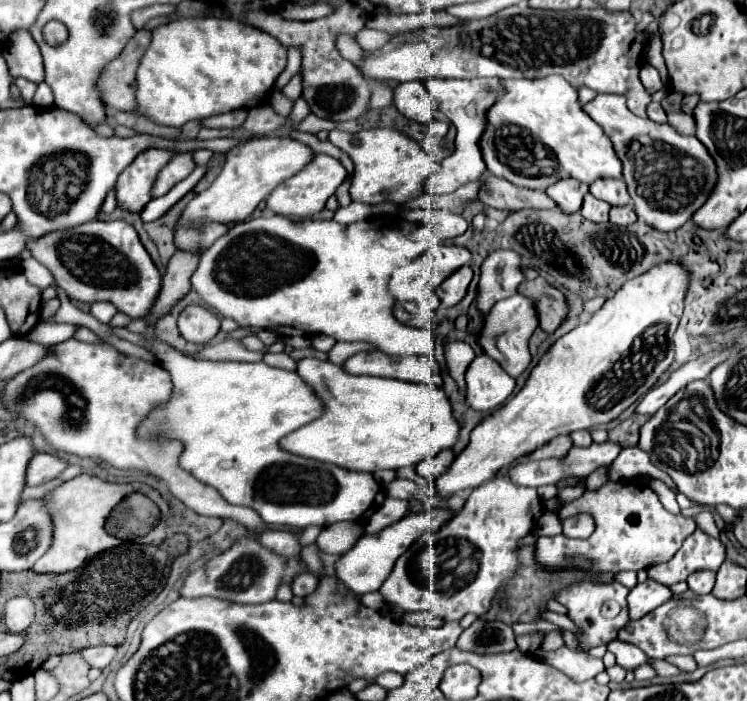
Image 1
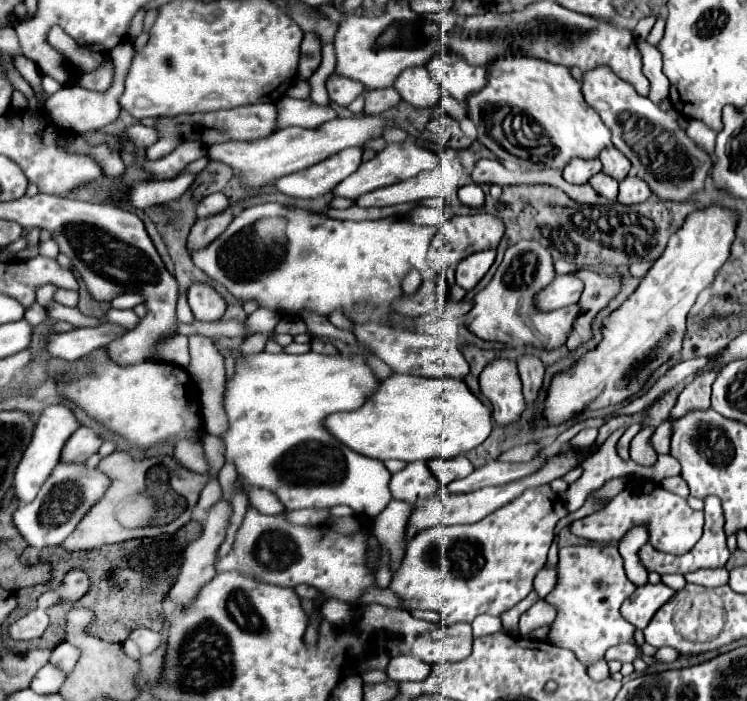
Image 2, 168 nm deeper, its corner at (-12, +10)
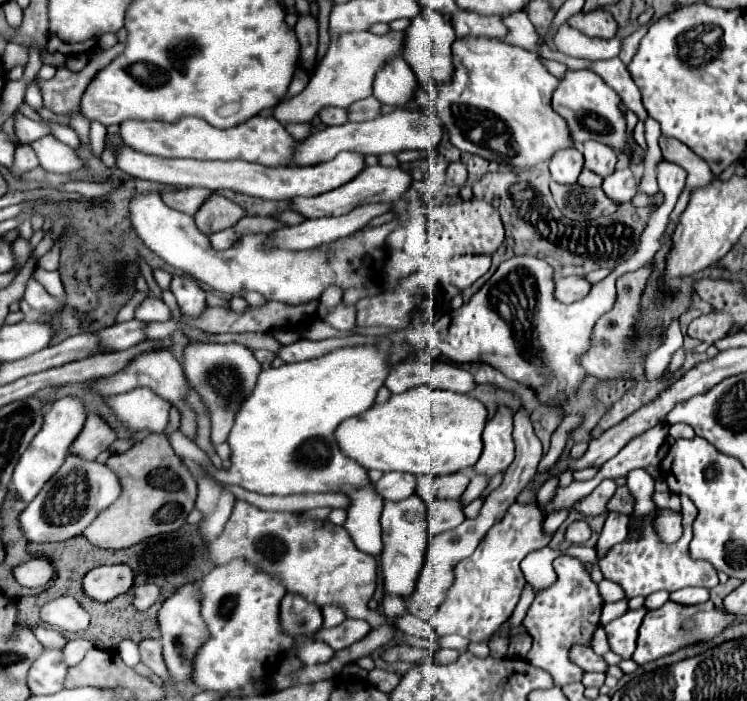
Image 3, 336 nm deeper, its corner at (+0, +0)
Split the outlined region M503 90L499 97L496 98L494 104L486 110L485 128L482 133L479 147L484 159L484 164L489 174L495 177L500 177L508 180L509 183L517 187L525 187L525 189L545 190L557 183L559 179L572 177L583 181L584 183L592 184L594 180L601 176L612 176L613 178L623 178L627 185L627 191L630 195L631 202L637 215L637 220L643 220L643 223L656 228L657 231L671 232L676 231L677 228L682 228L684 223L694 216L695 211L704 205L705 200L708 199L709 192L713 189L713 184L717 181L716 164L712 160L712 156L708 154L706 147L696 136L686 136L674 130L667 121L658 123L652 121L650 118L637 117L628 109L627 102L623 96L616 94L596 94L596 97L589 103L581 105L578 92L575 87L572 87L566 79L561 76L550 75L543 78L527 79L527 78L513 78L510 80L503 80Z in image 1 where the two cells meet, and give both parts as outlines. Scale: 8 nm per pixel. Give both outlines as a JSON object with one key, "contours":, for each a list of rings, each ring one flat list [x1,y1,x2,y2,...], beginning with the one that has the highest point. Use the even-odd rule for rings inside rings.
{"contours":[[[561,76,543,78,513,78,503,80,503,90,494,104,486,110,485,128,479,147,489,174,508,180,525,189,545,190,559,179,572,177,592,184,601,176,623,178,623,166,617,158,610,138,600,125,589,118,582,106,575,87]],[[596,94,592,101,581,106,612,141,616,156,622,162,623,180,637,220,643,220,657,231,682,228,704,205,717,181,716,164,702,142,696,136,677,132,667,121,658,123,637,117,628,109,623,96]]]}

